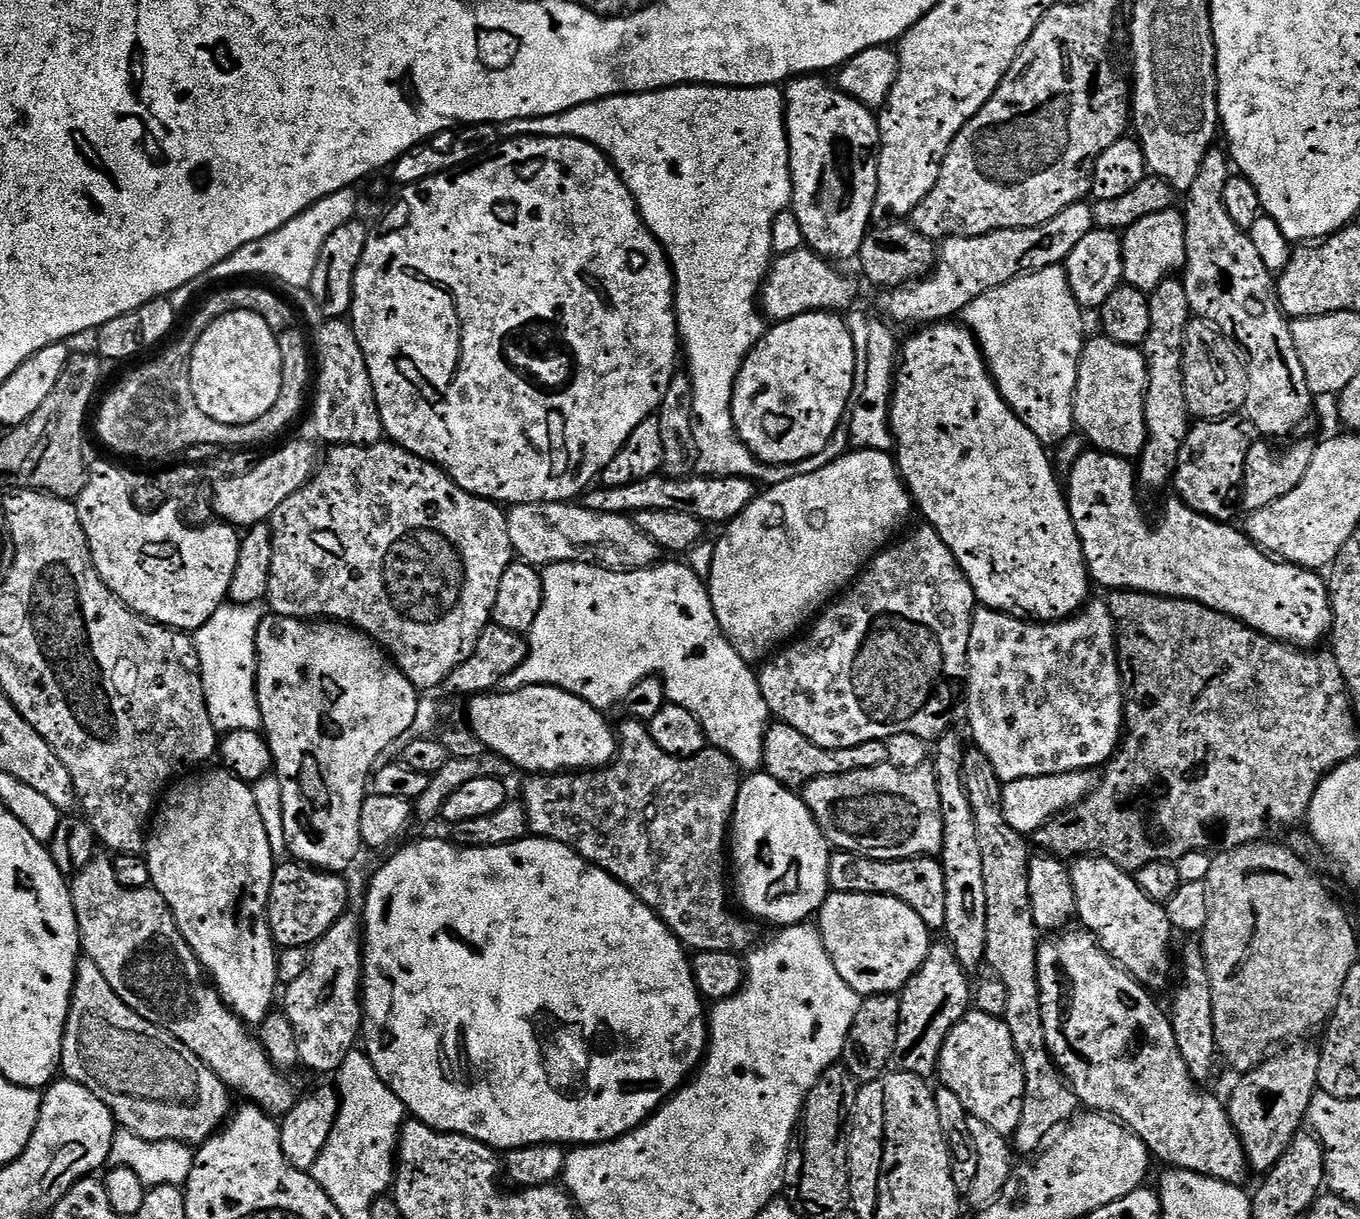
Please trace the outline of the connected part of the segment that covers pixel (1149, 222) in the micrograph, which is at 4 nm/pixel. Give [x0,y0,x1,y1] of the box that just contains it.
[1120,207,1186,294]

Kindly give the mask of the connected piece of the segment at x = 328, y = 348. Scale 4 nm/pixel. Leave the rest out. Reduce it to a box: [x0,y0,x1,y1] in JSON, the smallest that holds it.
[312,318,386,446]

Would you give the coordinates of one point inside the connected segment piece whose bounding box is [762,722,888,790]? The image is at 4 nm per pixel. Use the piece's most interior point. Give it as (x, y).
(789, 757)

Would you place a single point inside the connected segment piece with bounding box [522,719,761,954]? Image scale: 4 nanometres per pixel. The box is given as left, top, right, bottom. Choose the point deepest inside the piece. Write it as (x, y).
(659, 824)

